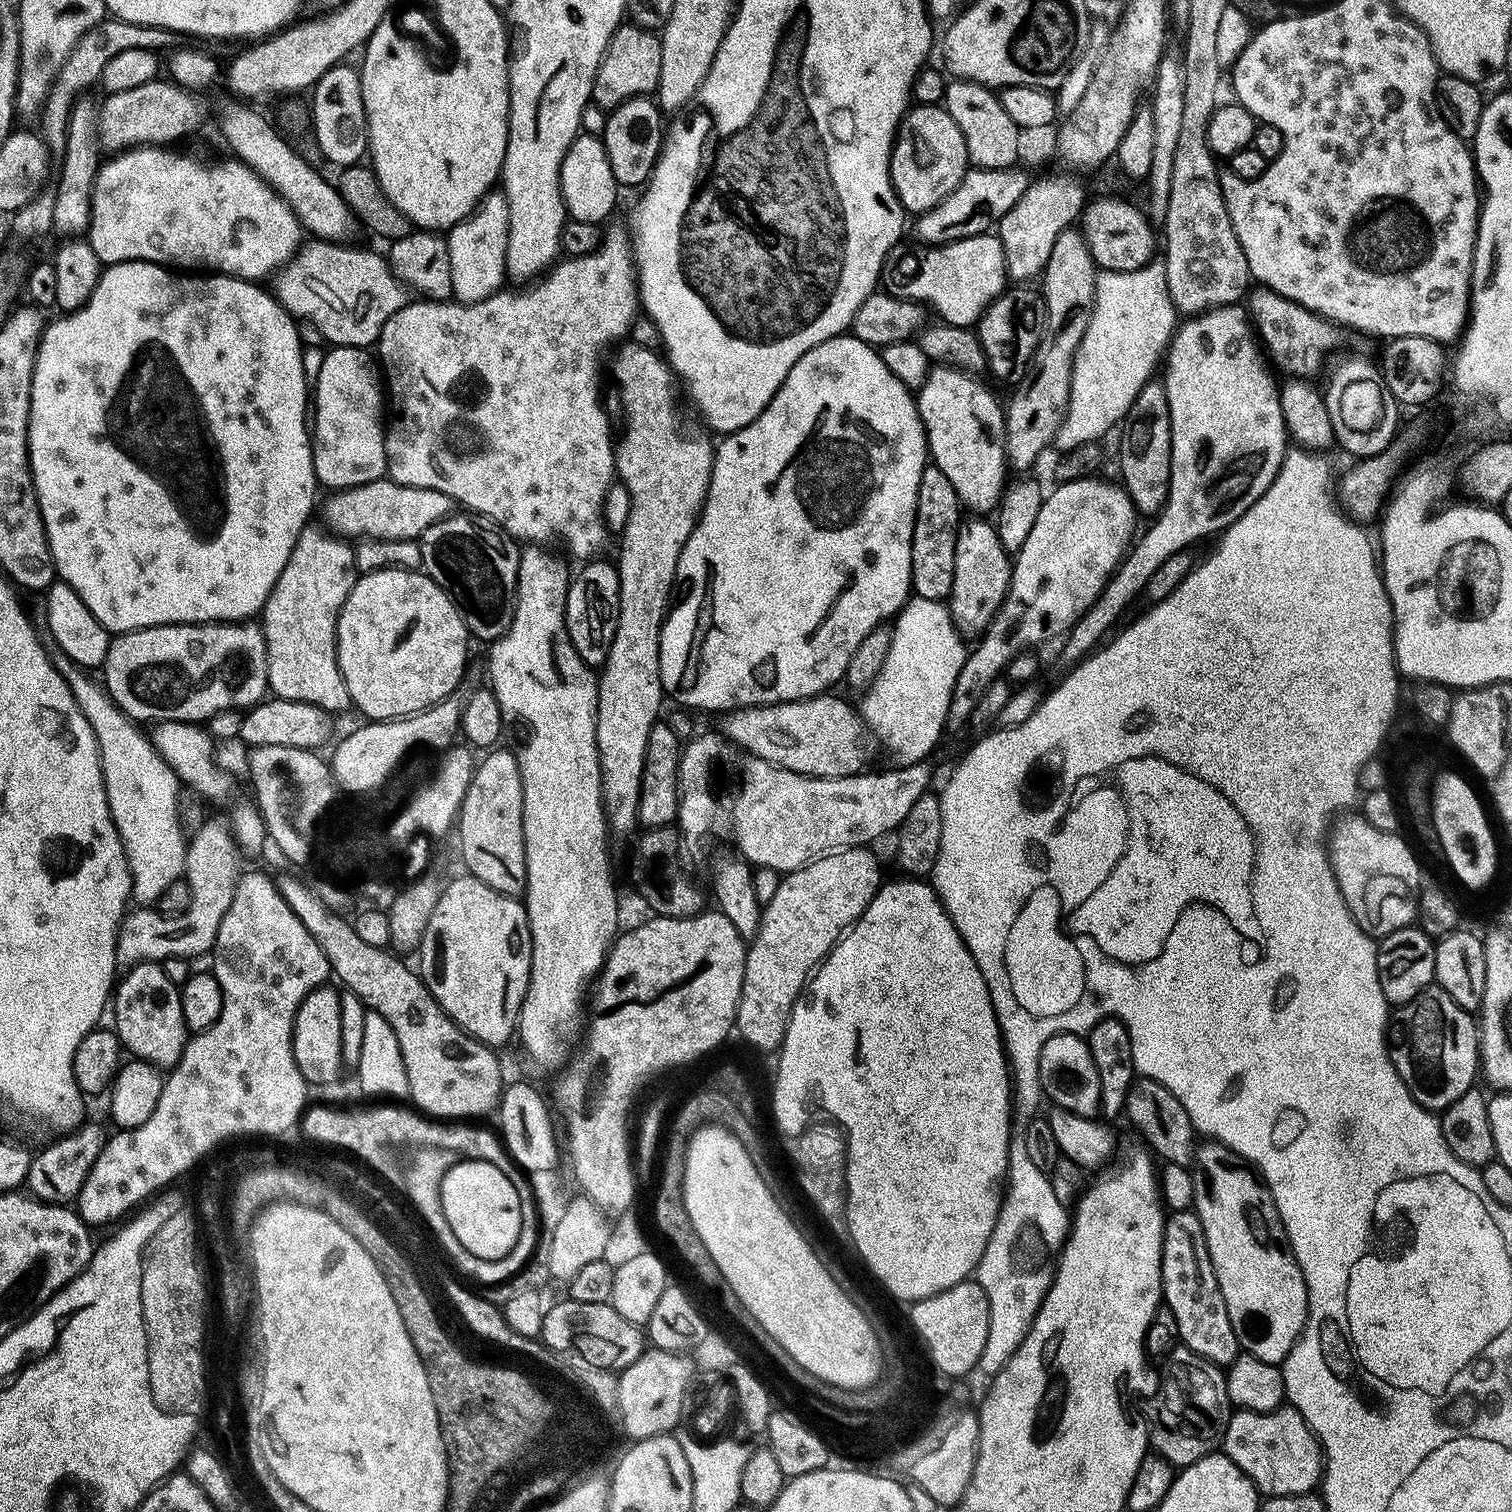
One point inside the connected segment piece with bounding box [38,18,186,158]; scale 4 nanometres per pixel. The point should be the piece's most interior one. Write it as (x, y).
(83, 67)

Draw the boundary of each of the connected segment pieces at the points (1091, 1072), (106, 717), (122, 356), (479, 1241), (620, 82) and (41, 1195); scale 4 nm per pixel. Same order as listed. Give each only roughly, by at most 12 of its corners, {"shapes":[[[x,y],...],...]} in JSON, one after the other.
{"shapes":[[[1050,1035],[1038,1062],[1044,1095],[1076,1115],[1100,1111],[1083,1035]],[[60,668],[86,714],[132,894],[185,873],[176,771],[103,683]],[[105,267],[28,457],[109,634],[263,613],[318,481],[259,283]],[[464,1158],[442,1178],[454,1238],[499,1260],[520,1238],[506,1174]],[[621,23],[591,103],[611,110],[656,92],[662,39]],[[96,1124],[55,1137],[29,1166],[26,1188],[68,1206],[106,1132]]]}

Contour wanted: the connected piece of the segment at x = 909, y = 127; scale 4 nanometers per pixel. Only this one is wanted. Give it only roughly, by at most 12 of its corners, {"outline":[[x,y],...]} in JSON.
{"outline":[[940,104],[909,107],[892,146],[905,213],[962,182],[968,147]]}

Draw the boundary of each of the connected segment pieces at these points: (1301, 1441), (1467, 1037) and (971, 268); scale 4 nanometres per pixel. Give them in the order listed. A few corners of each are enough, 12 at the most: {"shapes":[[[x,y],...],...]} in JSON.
{"shapes":[[[1233,1411],[1222,1451],[1265,1497],[1311,1493],[1320,1442],[1300,1411]],[[1439,986],[1391,1013],[1407,1095],[1443,1110],[1477,1083],[1480,1034]],[[999,235],[888,251],[899,300],[972,328],[1005,291]]]}

